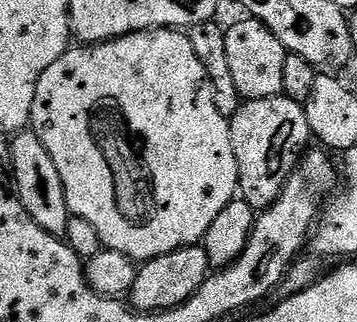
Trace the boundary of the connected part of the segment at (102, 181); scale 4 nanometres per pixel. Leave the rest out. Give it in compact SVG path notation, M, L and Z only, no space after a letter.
M147 28L143 32L107 40L103 44L68 48L67 53L57 58L57 62L53 62L53 66L49 66L49 70L45 70L45 74L41 74L37 82L29 128L37 134L37 138L41 138L45 150L49 150L49 158L53 158L53 166L57 166L57 174L61 174L68 213L85 218L85 222L92 224L97 234L101 234L104 248L117 250L136 262L152 260L161 254L169 254L178 248L200 243L207 235L209 226L213 226L217 214L221 214L221 210L225 210L225 206L229 206L229 202L236 199L239 192L239 171L237 158L233 154L228 117L223 116L221 110L217 110L211 79L207 77L201 58L197 58L197 50L193 50L190 35L183 30Z

